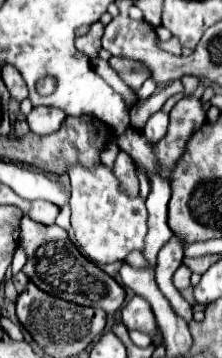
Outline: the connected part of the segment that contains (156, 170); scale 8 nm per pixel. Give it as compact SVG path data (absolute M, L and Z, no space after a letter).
M184 97L184 99L178 101L178 103L174 105L174 109L170 111L170 129L168 129L166 137L164 137L160 143L150 143L150 141L146 141L146 137L144 137L144 133L142 133L140 129L128 127L128 129L118 137L118 147L120 147L120 151L128 153L136 165L140 165L140 167L144 169L144 175L146 175L148 179L160 177L160 179L164 179L164 181L170 181L170 175L172 175L178 159L184 155L184 149L186 149L188 139L190 139L192 133L198 131L204 123L206 123L206 111L204 111L204 107L202 107L202 101L196 99L196 97Z

